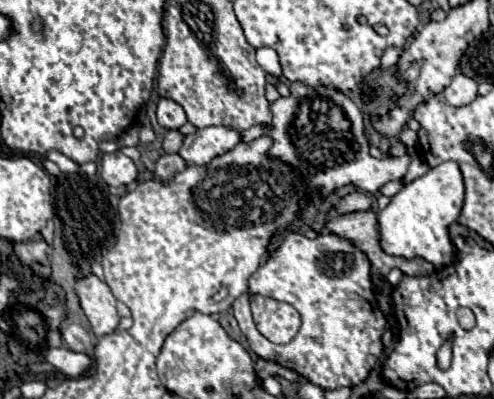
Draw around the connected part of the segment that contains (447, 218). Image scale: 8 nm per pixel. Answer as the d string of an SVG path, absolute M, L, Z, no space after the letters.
M444 162L430 168L428 174L406 184L390 204L378 214L380 248L390 256L400 256L406 260L424 258L434 266L446 266L452 262L454 246L448 236L448 226L460 216L464 202L464 182L462 172L456 162Z

